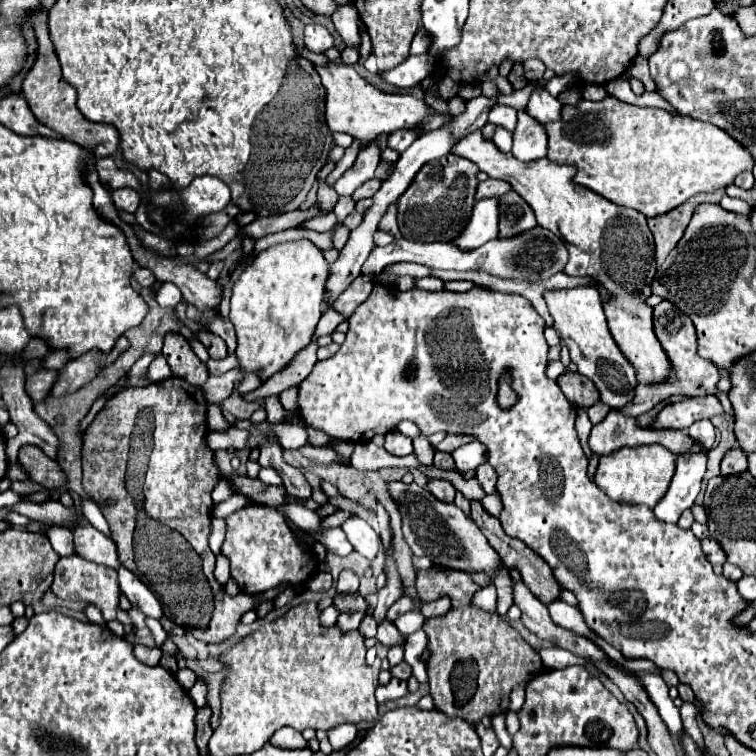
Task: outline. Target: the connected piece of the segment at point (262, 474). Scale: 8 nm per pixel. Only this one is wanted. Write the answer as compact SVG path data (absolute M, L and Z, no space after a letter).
M267 467L267 469L261 469L259 471L259 479L263 481L263 483L267 483L267 485L283 485L283 481L281 481L281 477L277 475L277 471L275 469L271 469L271 467Z

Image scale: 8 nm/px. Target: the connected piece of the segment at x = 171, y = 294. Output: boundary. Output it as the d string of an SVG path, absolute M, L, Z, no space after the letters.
M167 281L167 283L163 283L163 285L159 287L155 299L161 307L175 307L175 305L181 303L183 297L181 297L181 291L179 291L173 283Z

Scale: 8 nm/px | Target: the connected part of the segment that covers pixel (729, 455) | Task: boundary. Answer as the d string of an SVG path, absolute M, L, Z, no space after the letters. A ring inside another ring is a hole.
M739 447L729 449L721 461L721 475L733 475L733 473L743 473L743 471L747 471L745 451Z

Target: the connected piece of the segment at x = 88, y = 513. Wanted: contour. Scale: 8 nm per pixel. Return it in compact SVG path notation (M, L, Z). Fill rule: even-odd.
M82 498L82 511L86 519L99 531L111 537L111 531L106 519L103 517L99 507L92 501Z

